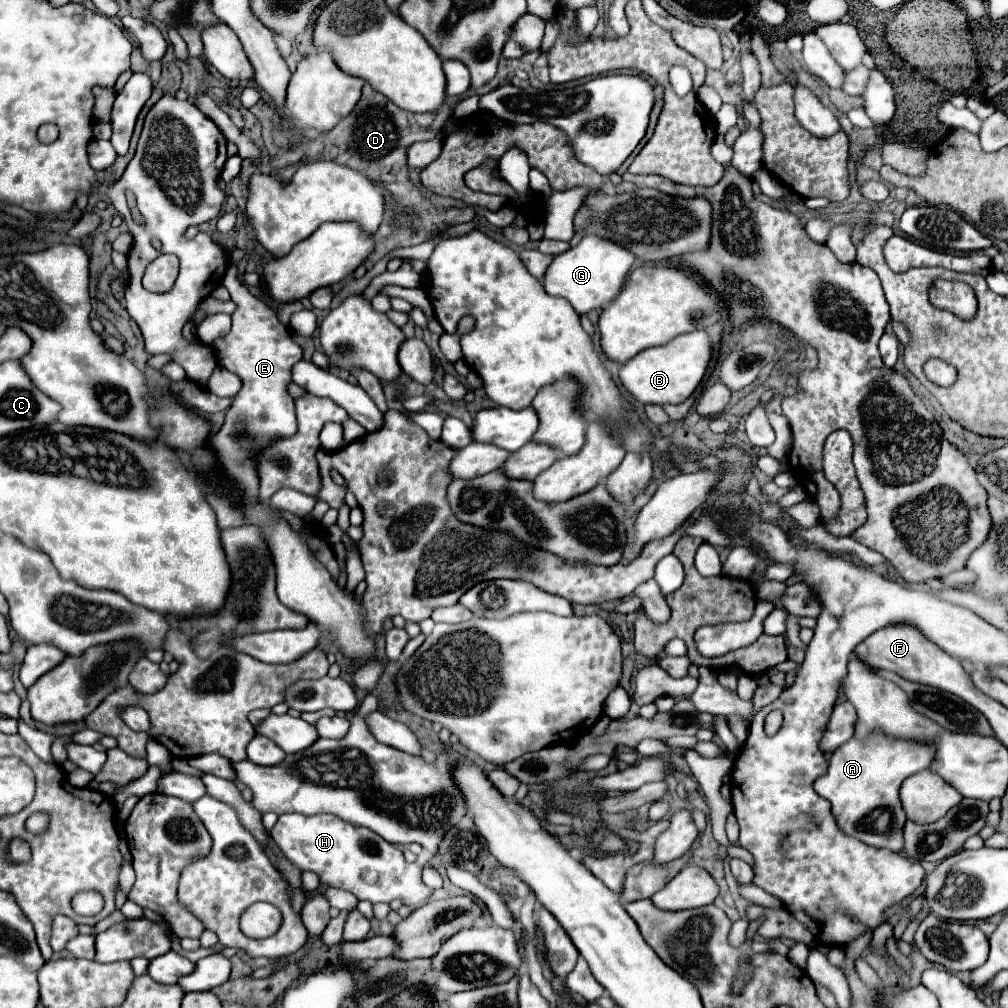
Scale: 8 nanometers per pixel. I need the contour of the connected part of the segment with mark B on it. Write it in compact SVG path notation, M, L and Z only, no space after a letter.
M703 330L681 334L675 340L641 350L627 364L621 366L619 378L627 392L641 404L679 404L687 400L701 382L711 358L711 344Z

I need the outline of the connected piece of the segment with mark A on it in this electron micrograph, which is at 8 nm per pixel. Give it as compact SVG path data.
M871 734L865 740L851 738L829 758L827 772L815 780L815 792L829 800L839 830L875 848L899 852L903 848L905 812L899 802L899 786L905 778L927 770L935 748L909 740Z

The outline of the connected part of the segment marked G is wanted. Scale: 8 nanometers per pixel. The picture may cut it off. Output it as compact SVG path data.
M585 236L577 246L553 258L541 284L549 296L561 296L575 308L577 314L587 314L589 310L605 306L619 294L619 288L623 286L633 260L635 258L631 252L619 244L597 236Z

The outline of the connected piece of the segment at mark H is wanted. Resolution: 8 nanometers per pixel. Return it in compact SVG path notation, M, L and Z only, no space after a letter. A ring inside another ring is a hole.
M281 814L271 830L271 838L275 844L279 844L279 850L285 854L285 858L301 872L315 872L321 884L347 890L359 900L377 904L401 898L405 906L417 908L431 894L421 880L421 868L417 864L405 862L399 848L367 828L339 820L339 816Z

